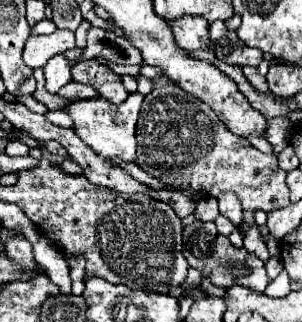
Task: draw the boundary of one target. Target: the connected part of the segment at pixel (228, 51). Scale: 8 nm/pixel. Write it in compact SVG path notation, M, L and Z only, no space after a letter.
M217 20L209 26L209 34L211 34L213 50L215 50L217 58L227 62L227 64L255 66L257 68L259 62L263 60L261 50L241 44L241 40L231 30L227 30L227 26L223 26L221 20Z

